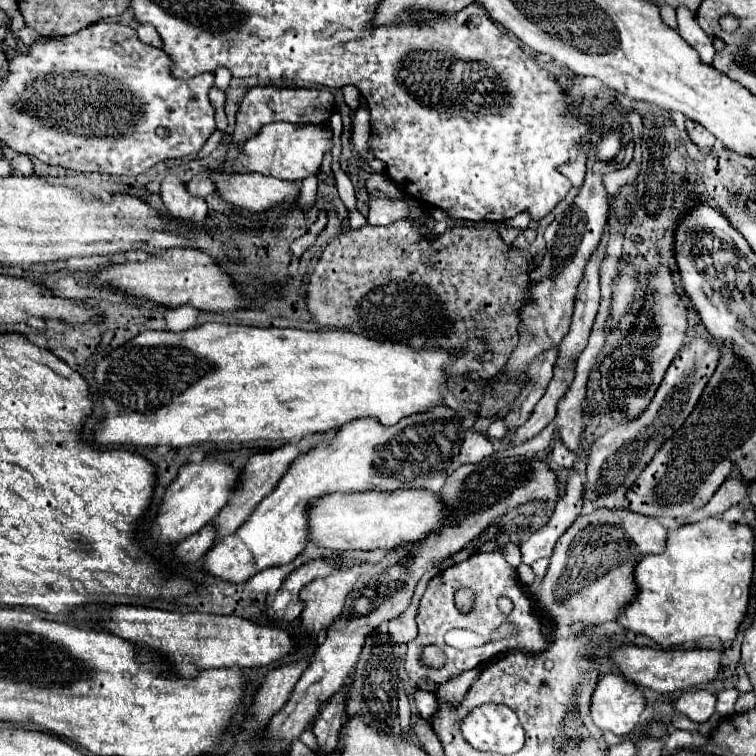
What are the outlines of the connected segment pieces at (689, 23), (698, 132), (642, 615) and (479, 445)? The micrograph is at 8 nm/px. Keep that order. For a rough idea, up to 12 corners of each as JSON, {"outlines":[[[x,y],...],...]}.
{"outlines":[[[677,9],[679,35],[713,62],[713,39],[699,27],[695,13]],[[687,119],[687,133],[699,149],[715,143],[703,125]],[[669,529],[617,623],[663,647],[735,639],[753,531]],[[477,431],[461,437],[461,463],[479,463],[493,453],[491,441]]]}

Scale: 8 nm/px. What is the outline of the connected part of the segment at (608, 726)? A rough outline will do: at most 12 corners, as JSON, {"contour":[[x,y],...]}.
{"contour":[[607,673],[591,697],[601,731],[629,735],[645,697],[621,675]]}

